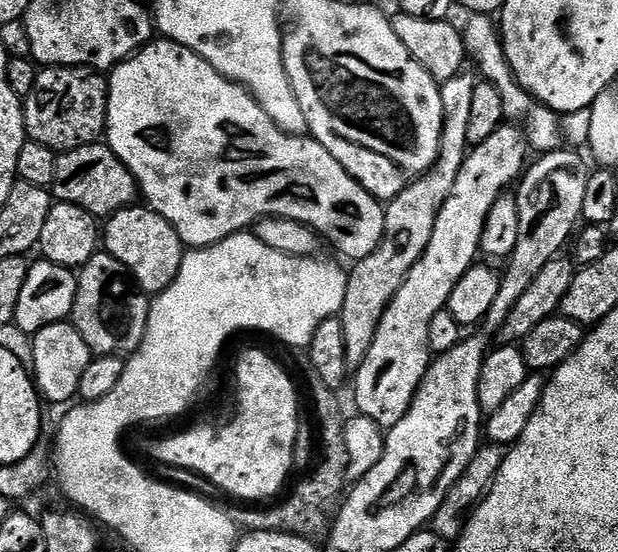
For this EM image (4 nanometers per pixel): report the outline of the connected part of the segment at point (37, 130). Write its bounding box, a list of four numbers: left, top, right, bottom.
[24,67,109,154]

